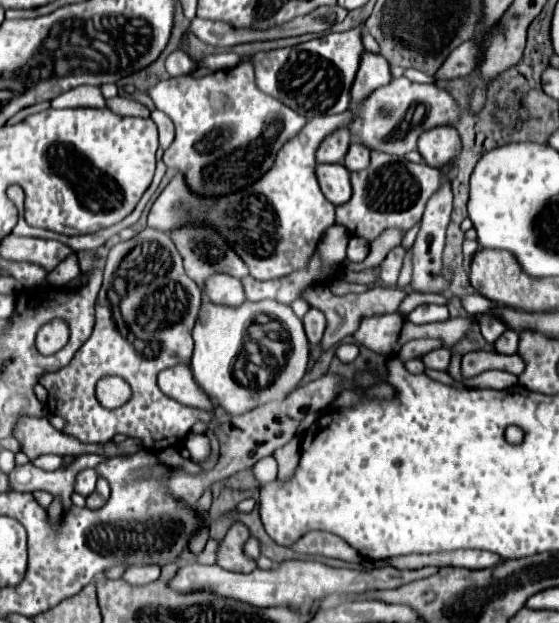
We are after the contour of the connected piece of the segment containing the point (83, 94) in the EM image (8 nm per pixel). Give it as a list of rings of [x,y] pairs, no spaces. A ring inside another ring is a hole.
[[[74,87],[52,101],[54,109],[64,109],[64,107],[104,107],[106,99],[100,93],[100,87]]]

